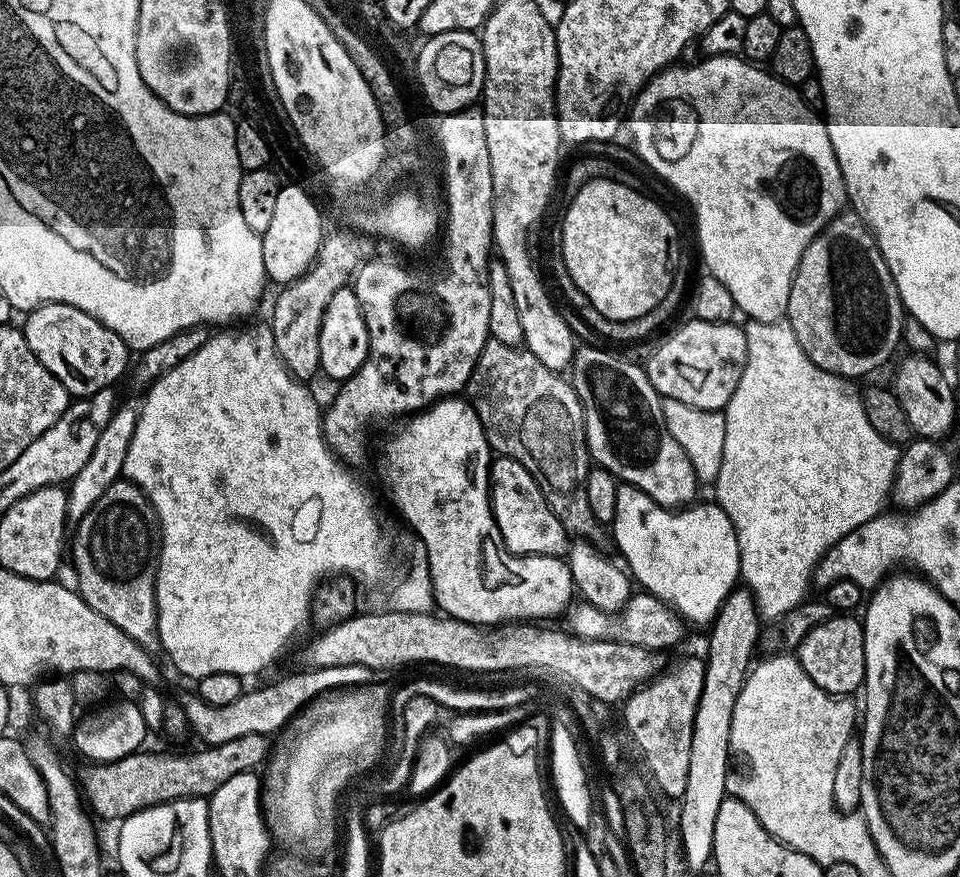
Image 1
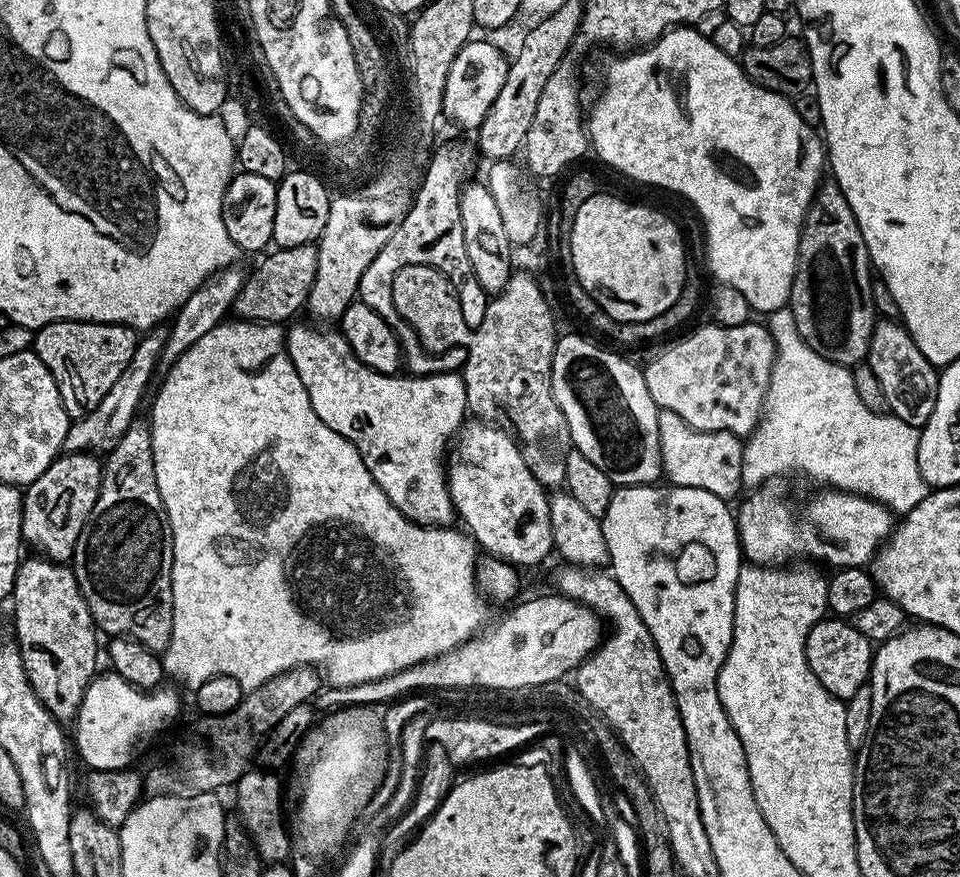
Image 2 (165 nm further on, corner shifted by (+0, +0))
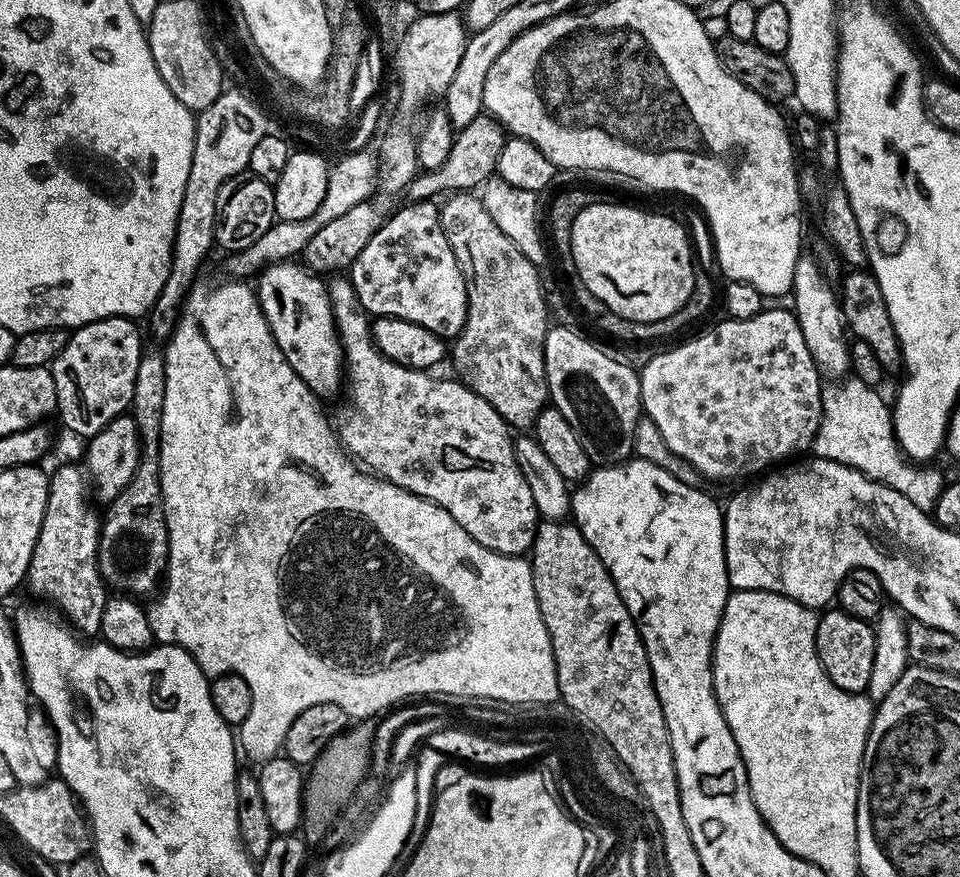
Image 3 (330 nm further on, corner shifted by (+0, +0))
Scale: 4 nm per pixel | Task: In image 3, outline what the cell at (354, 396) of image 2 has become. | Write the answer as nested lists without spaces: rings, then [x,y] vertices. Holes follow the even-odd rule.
[[[283,262],[281,264],[267,265],[259,273],[258,281],[260,285],[255,285],[256,297],[260,299],[260,309],[274,334],[274,342],[282,350],[286,362],[306,382],[306,386],[317,398],[332,396],[336,391],[341,391],[346,380],[346,365],[344,363],[344,347],[340,345],[340,333],[336,330],[336,319],[332,313],[332,299],[328,297],[326,284],[319,275],[313,274],[303,263]]]

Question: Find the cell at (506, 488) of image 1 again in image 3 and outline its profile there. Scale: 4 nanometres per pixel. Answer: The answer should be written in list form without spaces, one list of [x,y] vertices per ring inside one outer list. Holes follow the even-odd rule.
[[[344,278],[344,280],[334,281],[333,284],[329,283],[326,291],[328,297],[332,299],[332,313],[336,319],[336,330],[340,333],[340,345],[344,347],[348,405],[337,414],[336,420],[334,416],[334,428],[338,433],[338,439],[344,451],[353,460],[363,465],[367,471],[379,476],[381,480],[388,480],[394,486],[405,488],[410,494],[418,494],[422,498],[442,506],[442,510],[446,510],[450,514],[450,518],[454,518],[454,522],[458,522],[458,526],[462,526],[462,530],[466,530],[466,534],[470,534],[470,538],[474,538],[474,542],[478,542],[498,554],[506,554],[507,556],[524,556],[531,553],[532,543],[536,537],[538,513],[534,506],[534,498],[530,495],[530,486],[526,486],[526,478],[522,478],[522,470],[516,461],[513,433],[510,431],[509,425],[505,424],[504,419],[496,413],[496,408],[490,406],[490,402],[486,402],[486,398],[470,391],[459,379],[435,380],[432,374],[427,371],[419,368],[407,368],[383,356],[377,350],[375,344],[372,343],[370,320],[362,311],[360,303],[356,301],[356,291],[351,279]]]

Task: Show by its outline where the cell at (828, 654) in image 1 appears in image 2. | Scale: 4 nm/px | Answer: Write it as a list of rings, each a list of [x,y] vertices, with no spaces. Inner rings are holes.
[[[825,618],[819,620],[806,638],[806,662],[822,682],[822,686],[831,696],[847,701],[860,688],[869,683],[872,674],[873,641],[867,640],[851,622],[844,618]]]

